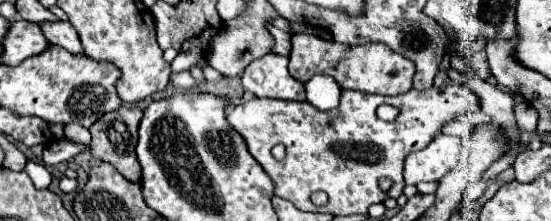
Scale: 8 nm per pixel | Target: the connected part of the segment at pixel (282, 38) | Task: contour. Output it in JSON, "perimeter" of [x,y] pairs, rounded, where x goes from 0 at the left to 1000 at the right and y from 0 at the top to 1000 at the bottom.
{"perimeter":[[[490,109],[490,145],[494,145],[497,181],[501,181],[494,235],[497,235],[497,244],[508,244],[508,253],[523,253],[523,244],[526,244],[526,154],[515,145],[515,136],[497,127],[494,109]]]}

